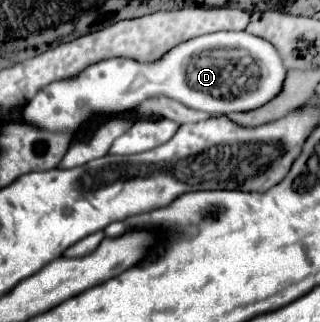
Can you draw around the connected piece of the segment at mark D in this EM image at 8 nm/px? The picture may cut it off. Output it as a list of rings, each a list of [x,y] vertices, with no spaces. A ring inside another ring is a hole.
[[[221,31],[221,33],[209,33],[195,39],[189,39],[177,47],[173,47],[167,55],[163,55],[155,63],[137,63],[133,59],[105,59],[101,63],[89,65],[81,75],[65,81],[55,81],[41,89],[33,101],[27,103],[23,109],[23,121],[25,123],[39,123],[39,127],[45,127],[45,131],[69,131],[75,135],[89,119],[101,117],[101,115],[121,115],[129,111],[131,107],[137,107],[141,101],[165,95],[189,109],[205,111],[211,115],[229,115],[237,111],[253,111],[273,95],[281,93],[283,81],[285,81],[287,69],[281,61],[281,55],[277,49],[255,35],[249,35],[247,31]]]

